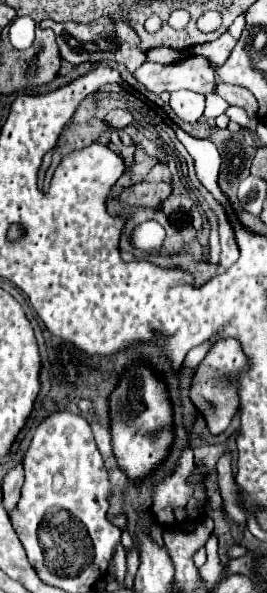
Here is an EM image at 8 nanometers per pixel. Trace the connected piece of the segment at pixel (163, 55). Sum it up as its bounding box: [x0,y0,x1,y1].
[147,48,181,64]

